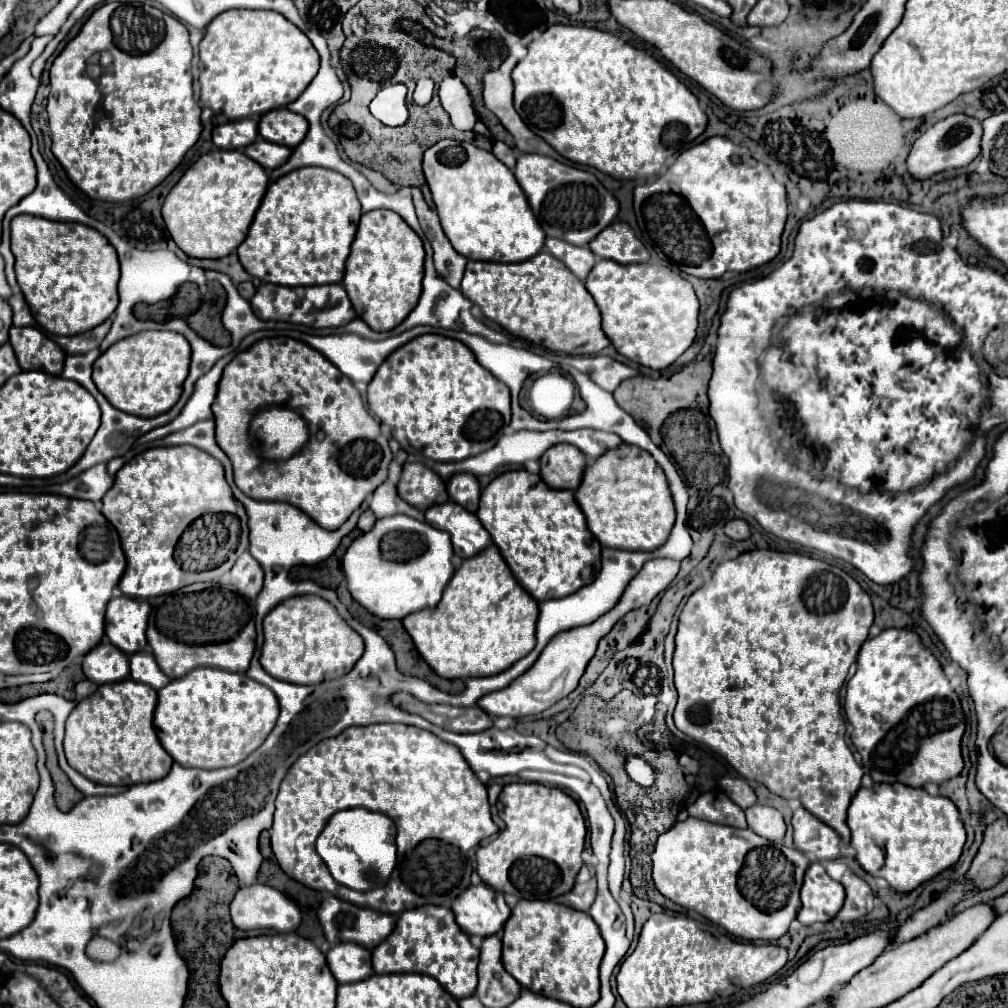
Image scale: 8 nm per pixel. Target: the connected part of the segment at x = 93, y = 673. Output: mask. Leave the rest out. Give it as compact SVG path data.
M102 642L84 656L82 670L96 684L120 682L130 676L130 658L110 642Z

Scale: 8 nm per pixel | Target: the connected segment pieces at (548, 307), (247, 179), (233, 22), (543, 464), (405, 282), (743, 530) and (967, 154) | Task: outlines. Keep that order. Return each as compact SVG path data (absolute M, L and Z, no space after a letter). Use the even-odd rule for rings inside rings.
M540 252L518 264L470 260L462 278L462 294L478 304L488 320L512 336L542 344L548 350L586 356L598 354L610 344L600 328L600 310L584 282L574 278L574 274L548 252Z
M240 150L202 154L170 190L162 206L166 228L176 246L194 258L222 258L234 252L248 234L254 214L266 194L268 176L258 162Z
M230 10L216 16L200 42L200 106L210 108L216 114L224 114L228 120L248 118L252 114L264 114L274 108L294 102L318 72L320 58L312 42L282 14L270 10Z
M558 444L540 458L540 474L544 482L560 490L578 490L586 470L586 456L570 444Z
M374 210L362 214L342 280L358 318L376 332L396 328L418 304L422 292L424 256L422 240L396 212Z
M740 518L728 520L726 526L724 526L724 532L726 532L726 536L730 536L732 540L748 540L750 534L752 534L748 522L746 522L746 520L740 520Z
M952 114L940 122L936 122L932 128L928 128L912 146L908 156L908 170L914 178L930 178L936 172L948 170L948 168L960 168L970 164L980 154L980 142L982 142L982 122L978 118L972 118L968 114Z

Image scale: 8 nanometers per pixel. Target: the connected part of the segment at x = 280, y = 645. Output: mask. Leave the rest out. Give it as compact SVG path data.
M294 596L278 604L264 618L264 646L260 664L278 678L292 684L320 684L346 676L364 654L364 640L354 632L330 602L320 596Z

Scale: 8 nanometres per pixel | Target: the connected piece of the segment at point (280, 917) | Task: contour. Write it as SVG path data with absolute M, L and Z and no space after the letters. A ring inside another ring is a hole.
M252 884L244 886L236 892L232 904L230 904L230 914L232 922L240 930L274 930L274 932L296 932L300 926L300 908L296 902L286 898L282 892L264 886L264 884Z

